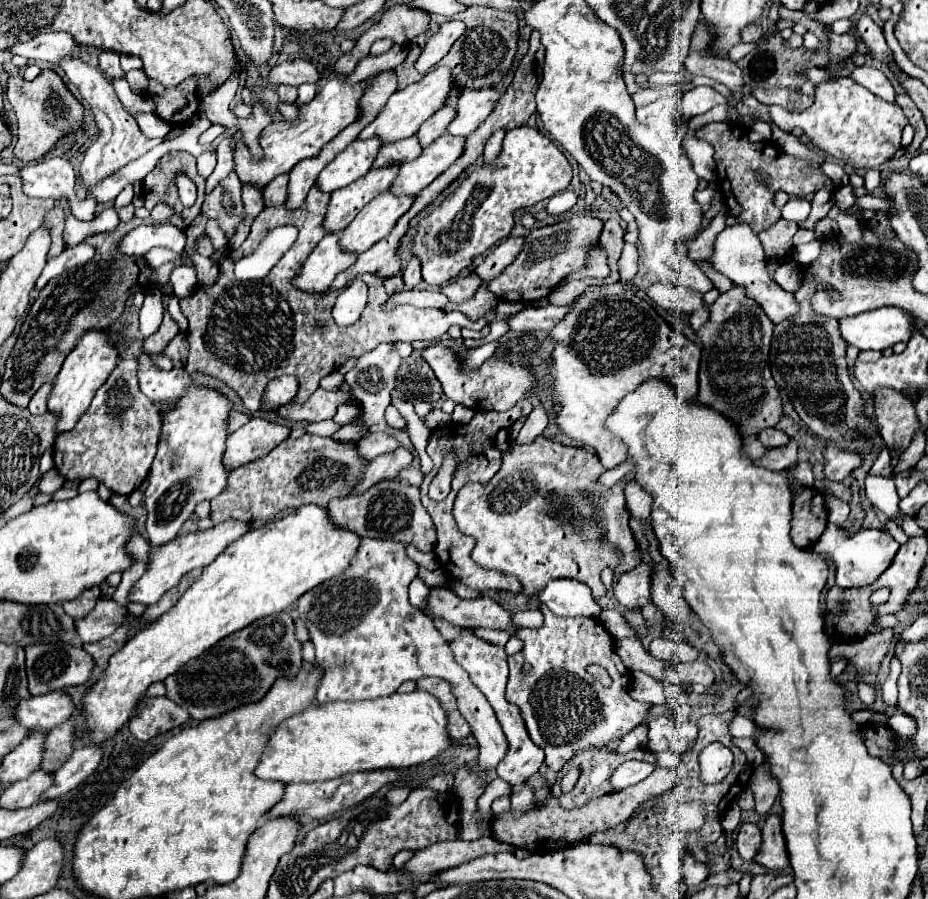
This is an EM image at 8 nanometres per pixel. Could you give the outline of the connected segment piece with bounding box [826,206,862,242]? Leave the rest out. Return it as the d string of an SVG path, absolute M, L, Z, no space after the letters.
M834 206L826 216L838 222L840 234L842 234L842 238L846 242L858 242L858 240L862 240L862 226L860 226L860 220L858 218L852 218L844 210L840 210L838 206Z

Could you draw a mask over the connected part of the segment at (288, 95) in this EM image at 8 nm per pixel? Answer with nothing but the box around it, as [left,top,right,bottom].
[276,86,298,104]

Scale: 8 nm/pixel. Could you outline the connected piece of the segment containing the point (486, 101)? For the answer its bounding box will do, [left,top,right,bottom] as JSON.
[448,86,502,136]

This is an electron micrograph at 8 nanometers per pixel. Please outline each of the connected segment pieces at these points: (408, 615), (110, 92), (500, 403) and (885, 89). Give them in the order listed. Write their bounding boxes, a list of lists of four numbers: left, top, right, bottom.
[[298,538,508,770],[60,58,164,194],[422,344,534,410],[852,66,896,102]]

